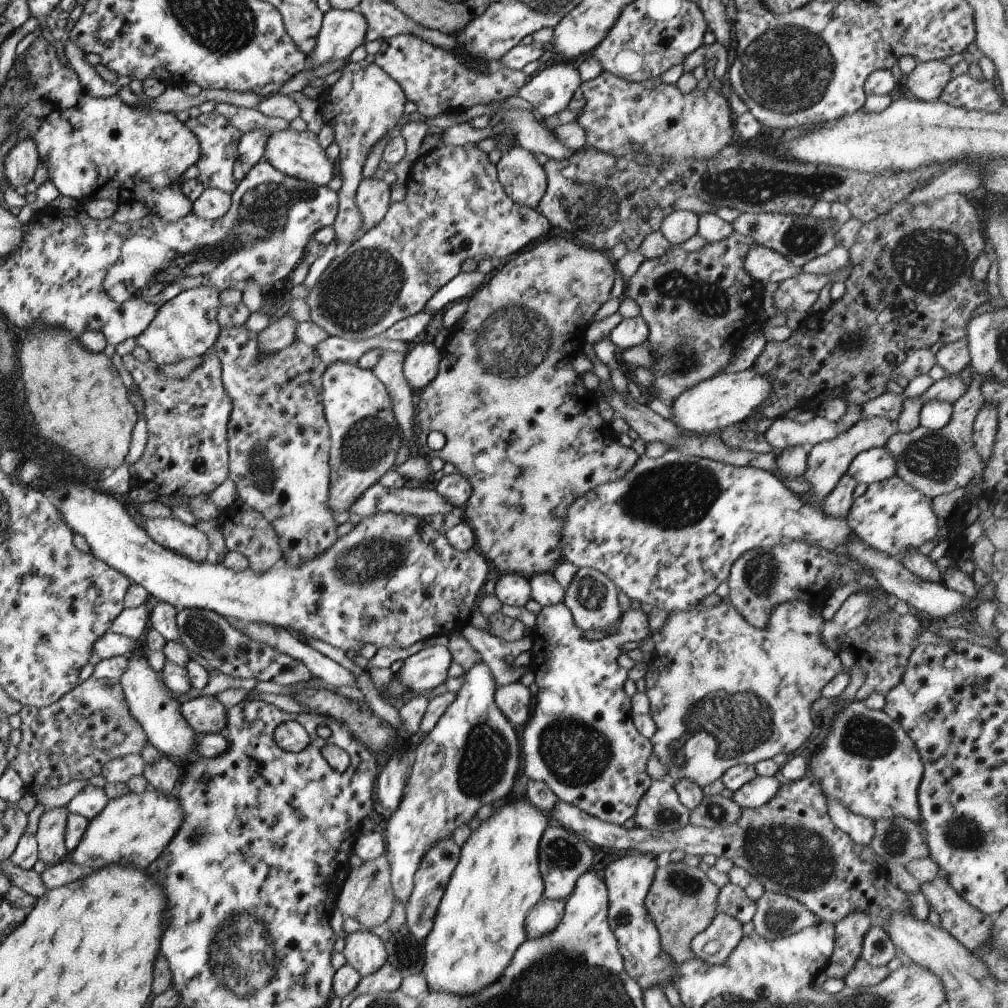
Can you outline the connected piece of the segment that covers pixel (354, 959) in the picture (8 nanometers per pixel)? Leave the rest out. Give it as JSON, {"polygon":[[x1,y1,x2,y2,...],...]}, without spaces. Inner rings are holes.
{"polygon":[[367,928,348,933,342,953,346,963,358,972,360,978,373,974,386,961,384,939]]}

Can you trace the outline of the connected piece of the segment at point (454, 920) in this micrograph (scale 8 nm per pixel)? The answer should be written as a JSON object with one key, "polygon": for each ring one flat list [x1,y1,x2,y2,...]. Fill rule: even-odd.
{"polygon":[[513,800,508,801,506,804,499,806,489,814,489,818,481,821,479,826,470,832,469,838,463,842,463,845,459,849,459,860,447,886,443,891,443,896,440,898,436,914,432,920,432,928,429,934,424,938,423,950,424,950,424,964,422,968,422,974,427,985,427,991,429,992,444,992,445,994,455,994,455,996,465,996,465,994,477,994,479,990,483,990,485,986,489,986,491,982,497,980,497,976,501,976,503,968,509,964,511,960,511,954,515,952,515,948,519,946,527,937,525,934,525,926,523,926,523,920,525,920,525,914,529,908,533,908,537,901,543,898,543,882,541,882,541,876,539,876,539,869,537,866,537,844,539,844,539,838,543,834,543,830,552,823,549,816,538,809,535,805,528,800]]}

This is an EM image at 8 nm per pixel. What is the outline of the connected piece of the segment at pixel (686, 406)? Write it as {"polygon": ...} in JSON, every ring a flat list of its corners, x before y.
{"polygon":[[750,368,732,374,719,374,683,390,669,404,671,409,669,420,680,429,697,434,720,430,735,422,741,423,743,418,751,414,753,408,757,408,767,398,769,392,771,384,767,376,761,376]]}

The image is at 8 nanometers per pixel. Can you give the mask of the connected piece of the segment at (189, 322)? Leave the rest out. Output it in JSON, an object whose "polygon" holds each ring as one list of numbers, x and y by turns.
{"polygon":[[199,283,197,287,180,292,169,302,158,306,153,320,139,336,135,337,136,344,144,348,148,358,158,366,201,356,211,350,219,336,220,328,216,316,221,304,217,296,218,290,207,286,206,283]]}

